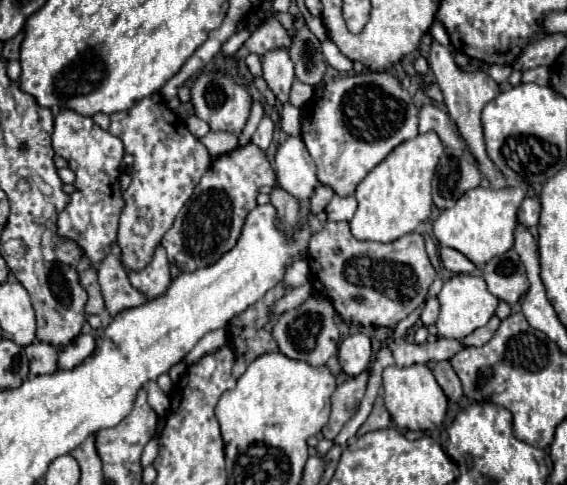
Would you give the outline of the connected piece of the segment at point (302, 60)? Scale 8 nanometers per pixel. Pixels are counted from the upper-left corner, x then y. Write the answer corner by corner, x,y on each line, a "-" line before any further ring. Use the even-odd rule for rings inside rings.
296,19
296,29
298,33
290,45
290,57
294,61
296,77
302,83
320,87
324,83
324,71
326,71
326,61
322,57
320,41
308,29
308,25
300,23
298,19

